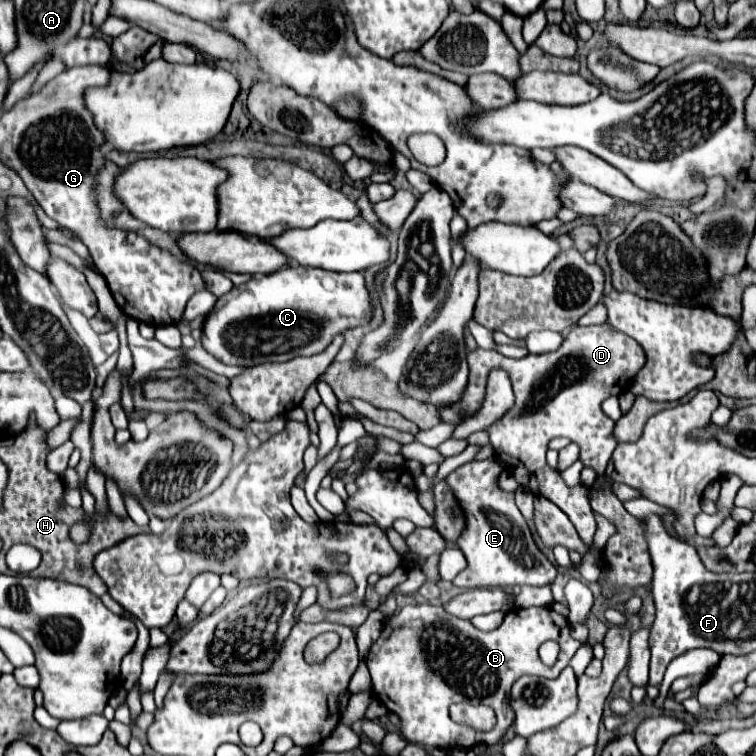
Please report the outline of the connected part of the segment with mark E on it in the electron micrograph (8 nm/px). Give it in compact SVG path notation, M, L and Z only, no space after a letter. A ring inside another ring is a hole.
M488 458L482 462L472 460L446 478L468 518L468 530L464 530L458 542L458 548L468 560L468 566L452 582L464 590L480 586L508 588L512 582L532 584L540 588L550 586L556 578L556 568L536 548L526 520L514 504L514 492L504 492L494 484L500 472L502 462L498 458Z

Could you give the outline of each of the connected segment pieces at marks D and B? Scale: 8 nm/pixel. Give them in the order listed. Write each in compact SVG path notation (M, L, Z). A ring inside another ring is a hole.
M574 326L564 338L562 346L548 354L528 354L520 360L506 358L494 350L468 350L466 354L470 366L470 380L458 402L436 408L436 414L446 424L460 424L464 418L470 418L482 408L486 386L482 382L482 374L488 374L492 368L504 368L514 384L516 402L500 420L486 428L490 436L490 444L494 446L498 458L506 464L520 464L522 470L510 470L514 480L530 490L532 494L544 496L554 502L576 526L580 538L594 554L596 564L602 574L608 572L610 564L604 560L604 552L594 546L596 522L590 508L590 490L584 485L568 488L562 480L560 472L554 472L546 464L548 442L552 438L570 438L580 446L580 460L584 466L592 466L602 472L618 446L614 438L614 422L602 412L600 404L608 396L618 396L622 388L638 374L638 370L646 364L644 350L640 350L638 342L628 338L626 334L614 334L608 326Z
M408 604L406 606L406 628L390 628L386 624L386 630L370 648L366 656L366 666L372 676L372 690L384 702L384 706L398 714L400 718L400 734L412 742L412 744L424 744L426 748L472 748L474 742L486 742L496 744L504 732L514 722L512 708L506 704L510 686L522 676L522 674L534 674L544 678L556 678L560 670L570 662L570 658L576 654L576 650L582 646L582 642L574 640L570 636L570 623L564 616L556 613L552 608L514 608L504 616L504 622L492 630L482 632L478 630L470 620L450 616L442 606L432 604ZM546 640L556 640L560 644L560 656L558 662L548 668L538 658L538 648ZM452 702L478 702L486 704L496 712L498 724L490 732L478 732L474 728L466 728L462 724L456 724L448 716L448 706Z

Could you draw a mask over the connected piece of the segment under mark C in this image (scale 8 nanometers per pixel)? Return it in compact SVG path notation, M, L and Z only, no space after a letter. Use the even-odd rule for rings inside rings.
M288 266L284 270L278 270L276 274L254 276L246 284L236 286L228 294L220 296L216 306L212 308L212 314L208 314L204 322L202 346L214 358L232 366L252 368L264 362L288 362L296 356L320 354L338 334L368 324L372 320L372 312L374 304L362 272L340 274L322 268Z

